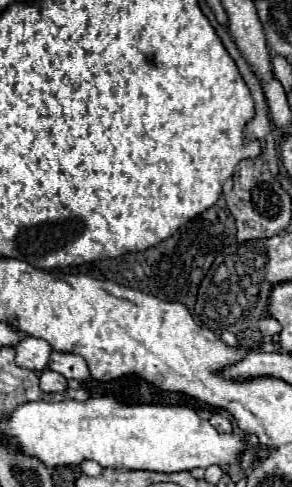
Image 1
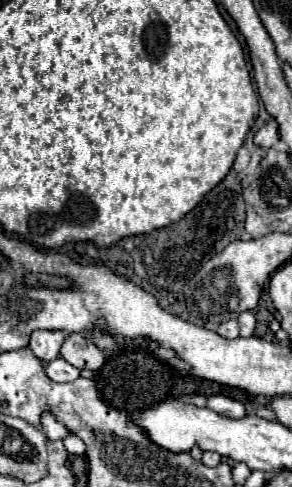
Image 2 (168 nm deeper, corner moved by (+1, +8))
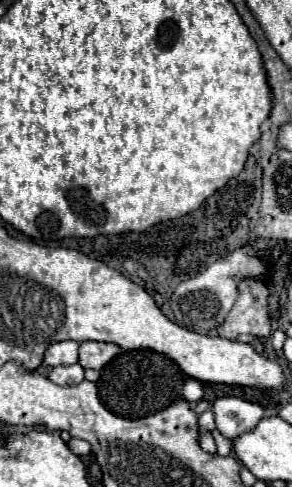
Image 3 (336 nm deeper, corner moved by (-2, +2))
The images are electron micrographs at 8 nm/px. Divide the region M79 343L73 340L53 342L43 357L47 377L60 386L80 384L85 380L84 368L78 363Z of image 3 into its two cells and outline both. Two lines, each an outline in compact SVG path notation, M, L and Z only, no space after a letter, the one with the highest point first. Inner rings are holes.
M73 340L53 342L48 345L43 357L44 368L68 366L78 363L79 343Z
M79 363L68 366L56 366L48 368L46 375L49 380L60 386L80 384L85 380L84 368Z

